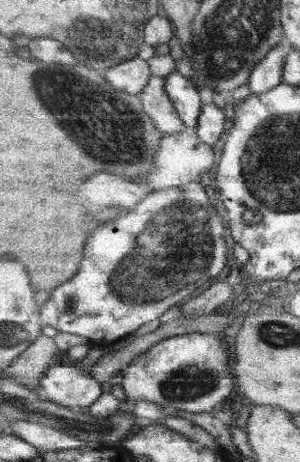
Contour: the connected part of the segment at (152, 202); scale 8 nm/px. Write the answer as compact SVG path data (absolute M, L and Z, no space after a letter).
M200 183L178 185L152 193L144 203L134 207L128 215L100 225L88 239L80 271L70 281L59 285L41 306L44 325L58 332L87 338L93 346L109 347L115 341L138 331L142 325L156 321L190 293L202 287L208 279L218 277L228 263L228 243L224 239L226 227L220 213L214 209L206 189Z

